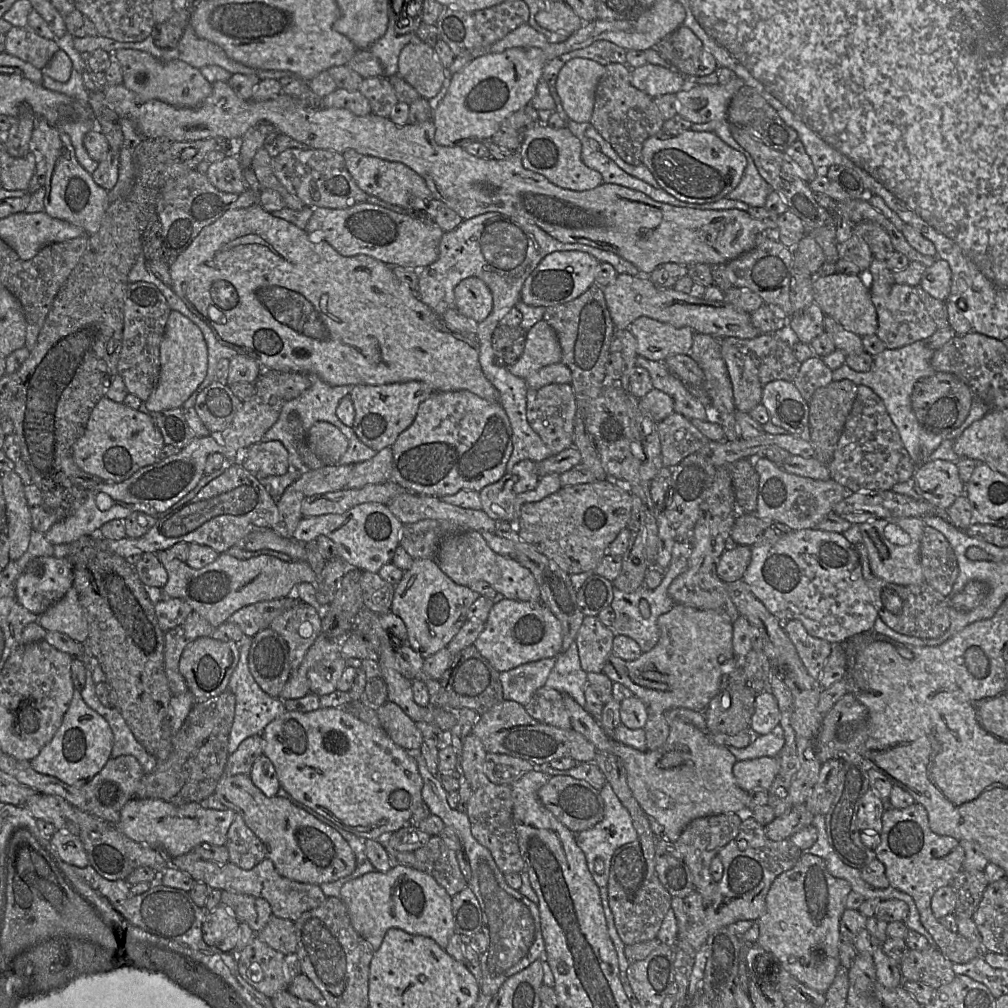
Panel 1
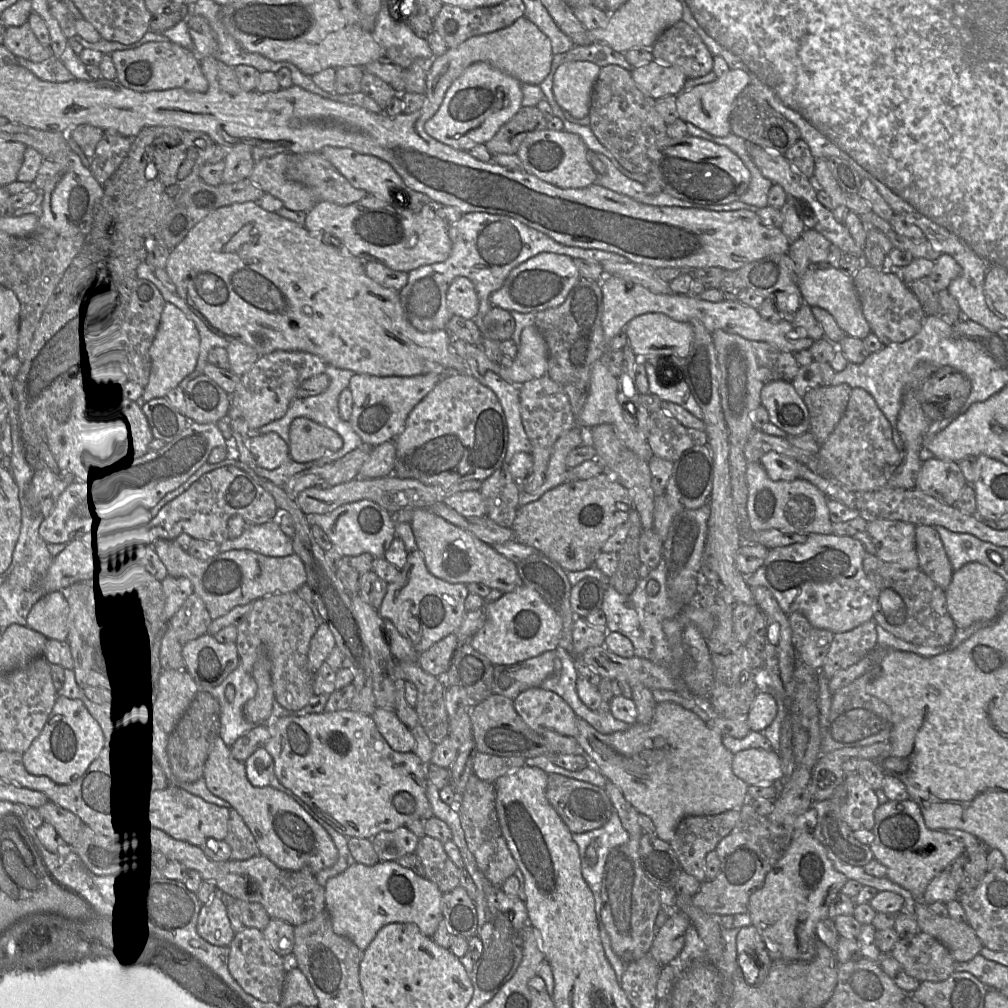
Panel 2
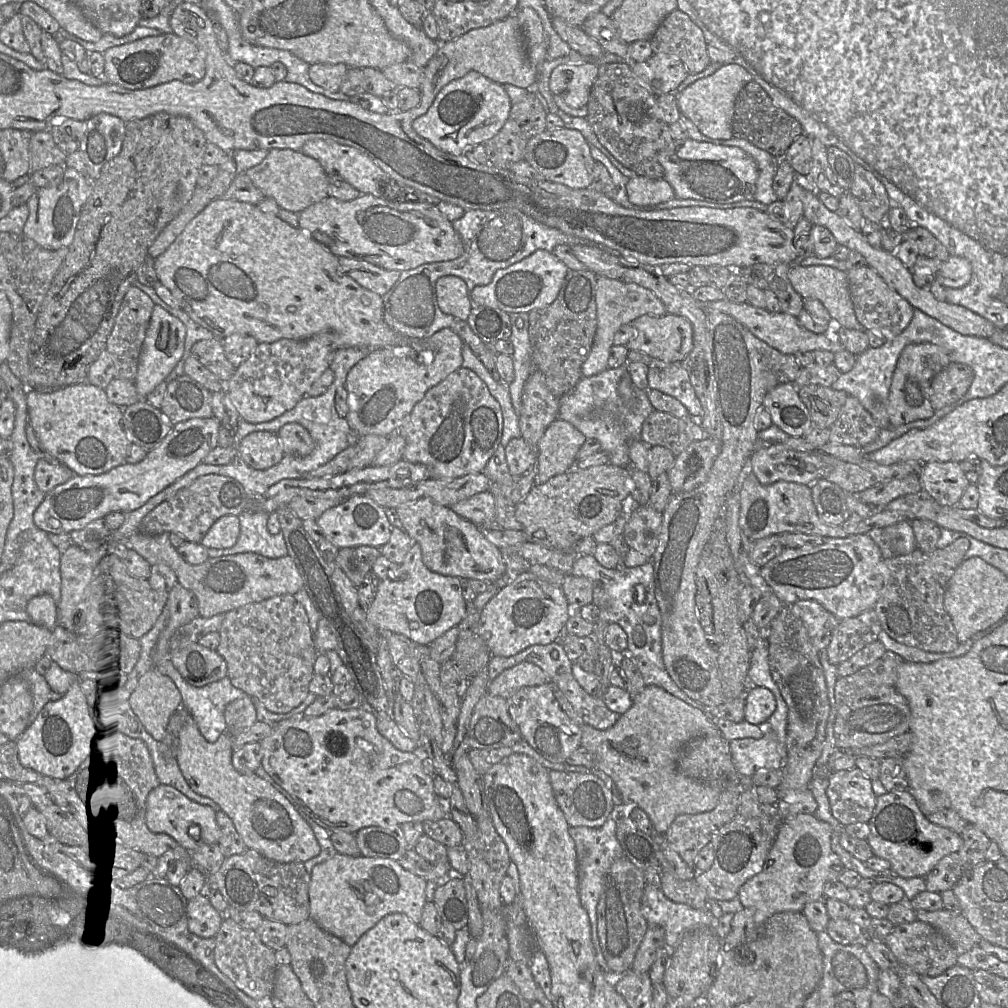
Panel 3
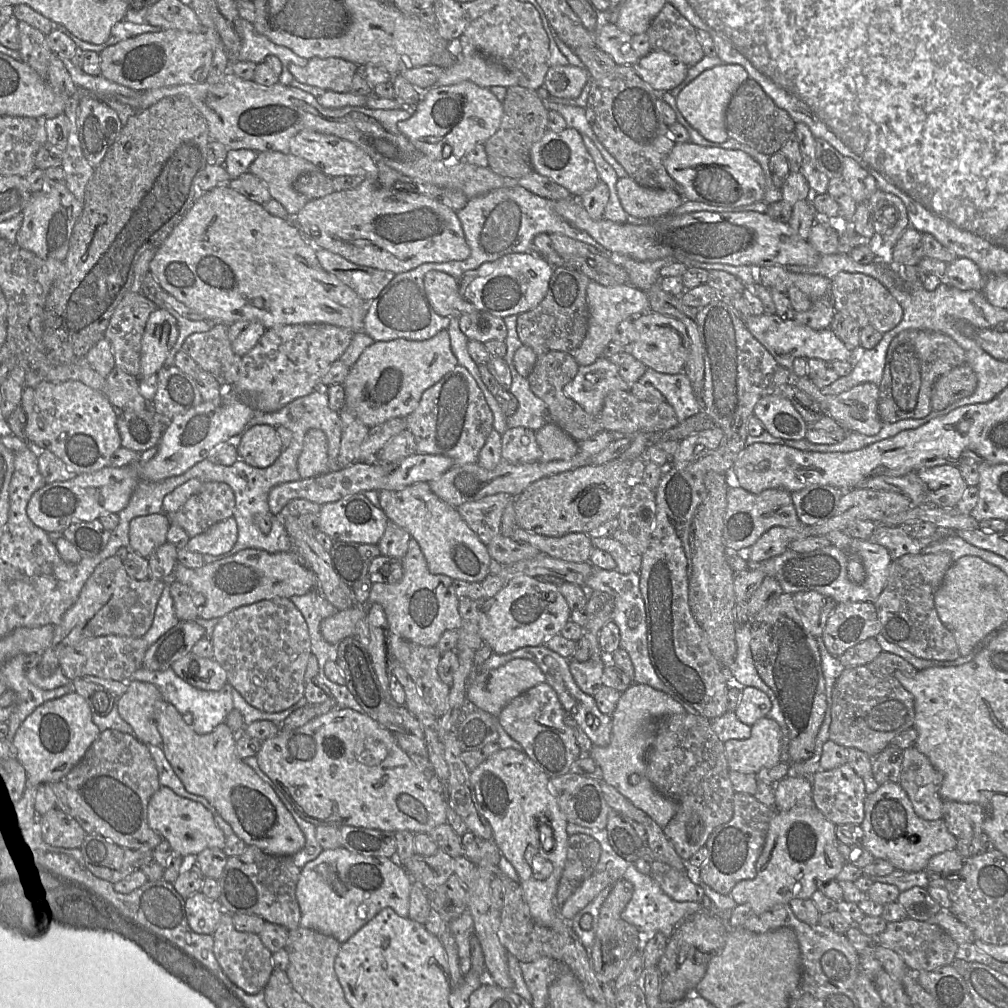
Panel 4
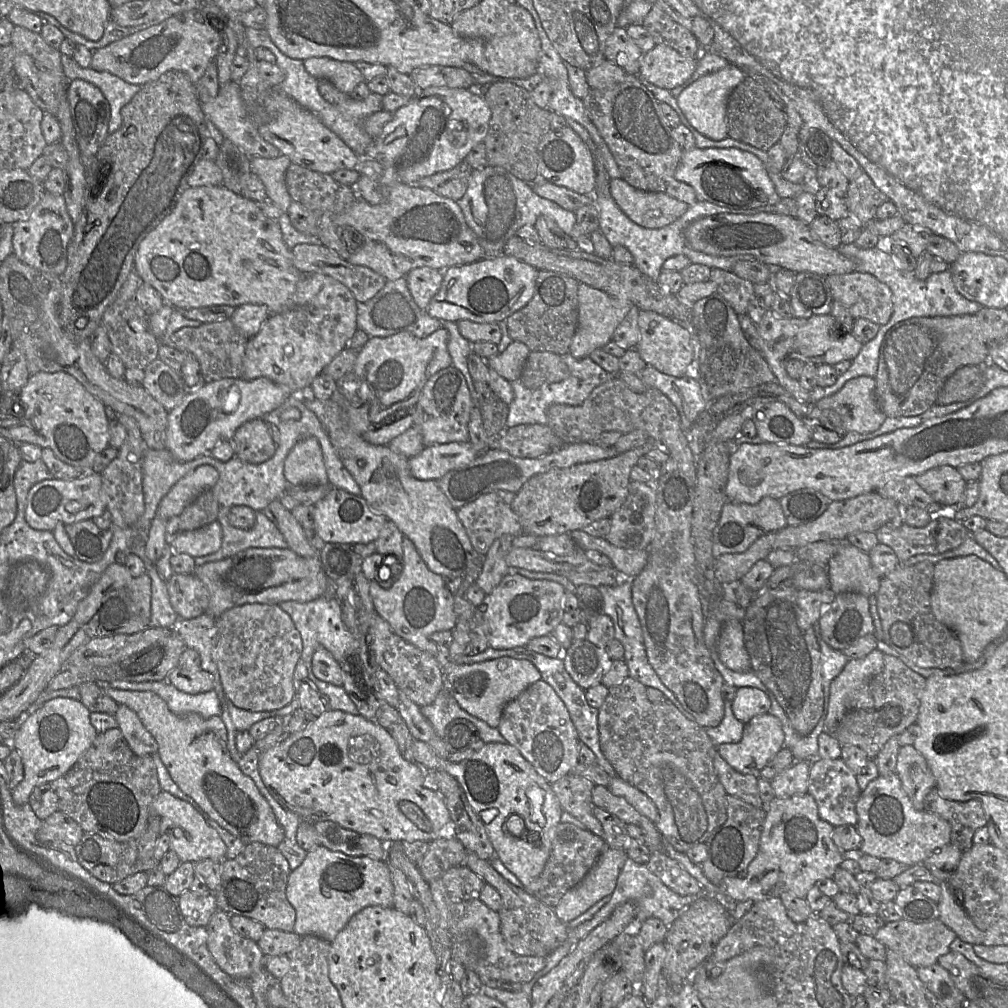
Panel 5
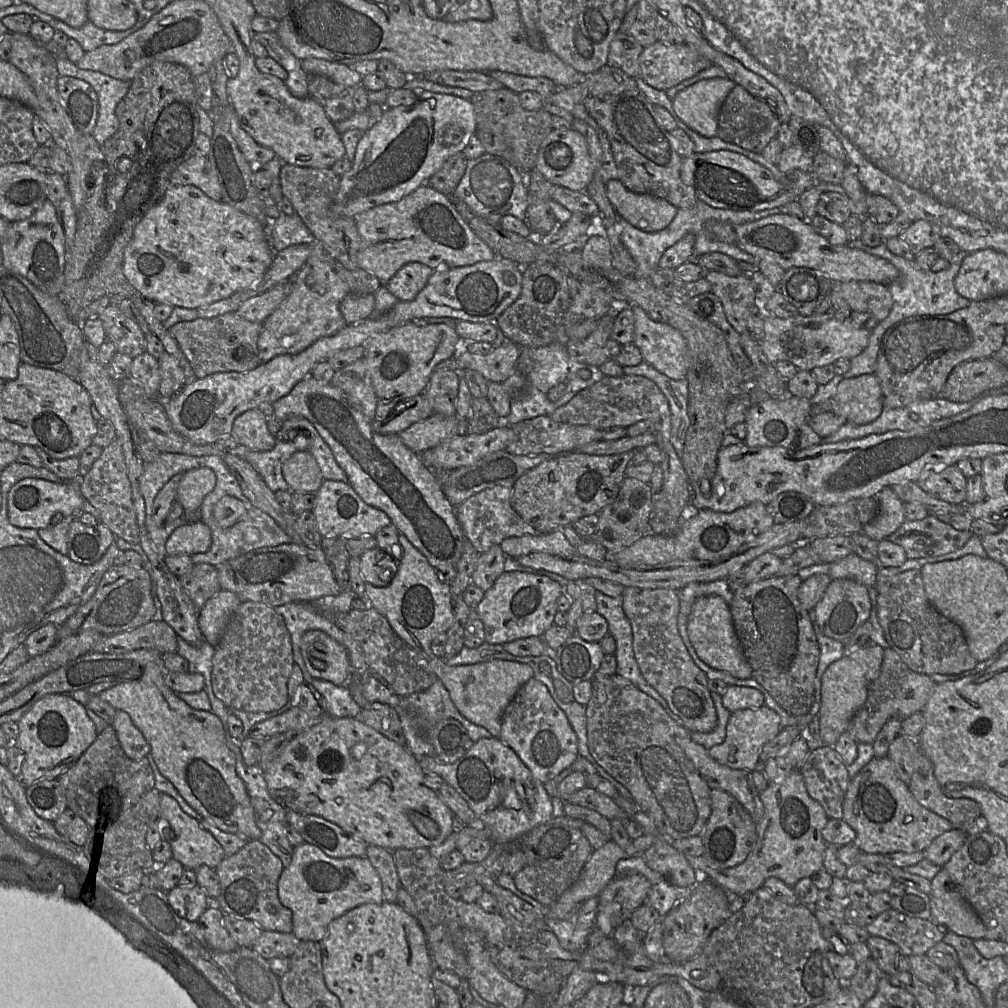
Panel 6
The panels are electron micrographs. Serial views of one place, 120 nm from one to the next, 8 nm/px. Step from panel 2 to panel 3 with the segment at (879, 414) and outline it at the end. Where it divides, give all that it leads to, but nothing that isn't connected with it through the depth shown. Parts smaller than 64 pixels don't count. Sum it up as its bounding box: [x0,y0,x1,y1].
[829,396,881,448]

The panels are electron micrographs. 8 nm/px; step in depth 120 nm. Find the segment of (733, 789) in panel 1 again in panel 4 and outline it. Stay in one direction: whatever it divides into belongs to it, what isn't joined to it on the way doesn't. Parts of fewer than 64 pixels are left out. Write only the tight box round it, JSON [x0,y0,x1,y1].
[590,683,685,828]

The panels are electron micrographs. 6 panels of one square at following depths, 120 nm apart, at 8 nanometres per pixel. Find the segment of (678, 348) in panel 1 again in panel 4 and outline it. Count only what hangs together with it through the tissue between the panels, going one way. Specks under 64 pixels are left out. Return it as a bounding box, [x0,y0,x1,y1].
[628,310,689,374]

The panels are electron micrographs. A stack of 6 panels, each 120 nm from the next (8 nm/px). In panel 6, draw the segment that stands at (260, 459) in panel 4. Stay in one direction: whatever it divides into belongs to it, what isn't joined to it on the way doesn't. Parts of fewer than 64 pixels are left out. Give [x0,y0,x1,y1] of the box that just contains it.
[231,409,275,452]

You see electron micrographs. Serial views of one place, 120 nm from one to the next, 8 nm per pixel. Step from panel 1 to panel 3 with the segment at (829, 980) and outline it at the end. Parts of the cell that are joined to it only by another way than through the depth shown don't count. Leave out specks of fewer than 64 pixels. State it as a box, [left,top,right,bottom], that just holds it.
[737,814,845,929]

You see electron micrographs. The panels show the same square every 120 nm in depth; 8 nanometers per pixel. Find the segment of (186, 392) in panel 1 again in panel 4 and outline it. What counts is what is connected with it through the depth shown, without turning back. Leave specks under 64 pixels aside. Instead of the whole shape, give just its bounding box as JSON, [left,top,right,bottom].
[139,308,178,378]

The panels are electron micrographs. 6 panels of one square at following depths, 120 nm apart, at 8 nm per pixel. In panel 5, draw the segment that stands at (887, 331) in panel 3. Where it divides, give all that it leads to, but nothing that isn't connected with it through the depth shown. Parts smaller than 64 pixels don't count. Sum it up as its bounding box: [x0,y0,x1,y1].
[827,273,893,326]

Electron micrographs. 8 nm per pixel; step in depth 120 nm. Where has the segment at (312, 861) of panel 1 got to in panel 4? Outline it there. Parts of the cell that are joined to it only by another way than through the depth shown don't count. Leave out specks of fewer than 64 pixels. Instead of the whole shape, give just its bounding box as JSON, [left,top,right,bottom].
[156,702,305,856]

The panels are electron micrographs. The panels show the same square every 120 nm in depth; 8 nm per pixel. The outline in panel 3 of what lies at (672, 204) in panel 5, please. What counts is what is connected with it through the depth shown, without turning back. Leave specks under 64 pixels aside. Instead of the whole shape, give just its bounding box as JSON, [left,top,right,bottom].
[626,176,675,208]

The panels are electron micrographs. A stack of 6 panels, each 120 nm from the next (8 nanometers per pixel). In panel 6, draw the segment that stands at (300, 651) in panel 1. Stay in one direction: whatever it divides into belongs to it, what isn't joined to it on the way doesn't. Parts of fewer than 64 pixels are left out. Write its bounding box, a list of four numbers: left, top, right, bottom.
[212,602,294,712]

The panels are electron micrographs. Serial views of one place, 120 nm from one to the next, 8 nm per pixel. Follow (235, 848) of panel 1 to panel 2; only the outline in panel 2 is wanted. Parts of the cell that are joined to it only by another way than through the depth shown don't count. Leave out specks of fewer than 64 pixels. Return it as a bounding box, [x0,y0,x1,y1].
[224,809,260,860]

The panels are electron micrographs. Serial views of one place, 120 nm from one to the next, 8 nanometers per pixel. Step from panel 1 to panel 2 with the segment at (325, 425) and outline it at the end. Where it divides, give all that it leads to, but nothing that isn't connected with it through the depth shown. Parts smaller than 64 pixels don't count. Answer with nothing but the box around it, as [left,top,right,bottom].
[289,418,343,463]

